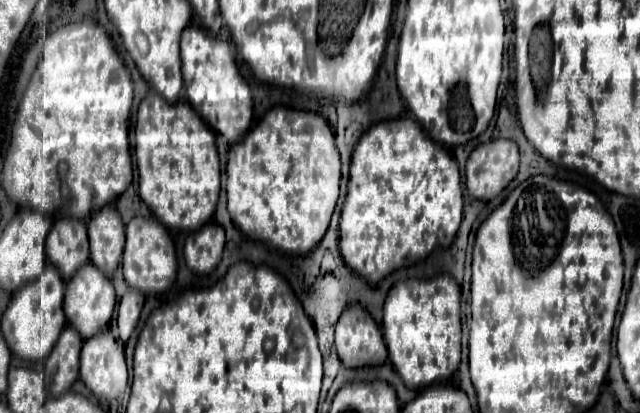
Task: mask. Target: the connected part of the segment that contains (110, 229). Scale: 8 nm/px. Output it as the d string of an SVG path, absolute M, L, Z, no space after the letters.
M105 206L99 210L91 222L87 224L89 232L89 252L91 252L91 262L107 274L107 278L113 278L121 254L123 254L123 242L125 242L125 226L121 222L121 216L117 214L115 208Z

